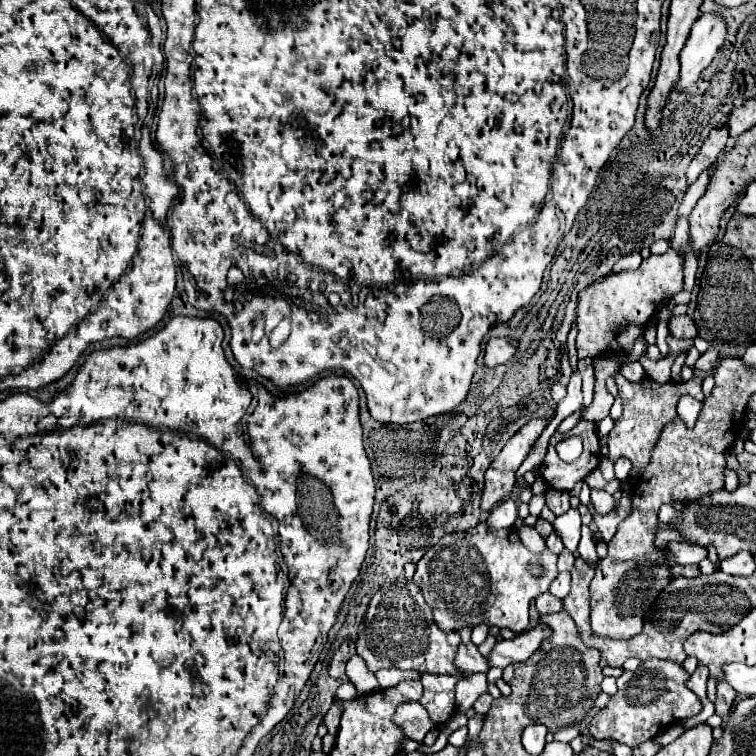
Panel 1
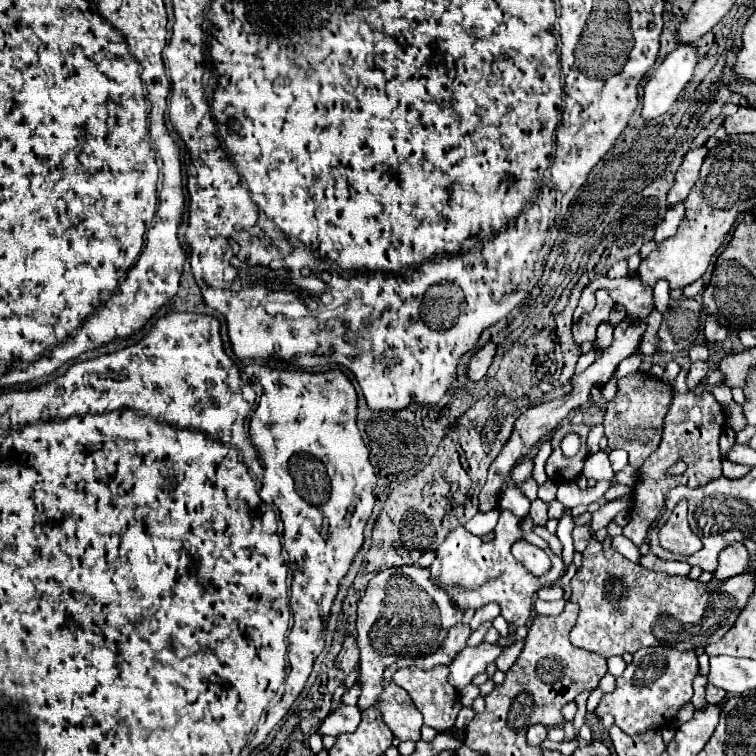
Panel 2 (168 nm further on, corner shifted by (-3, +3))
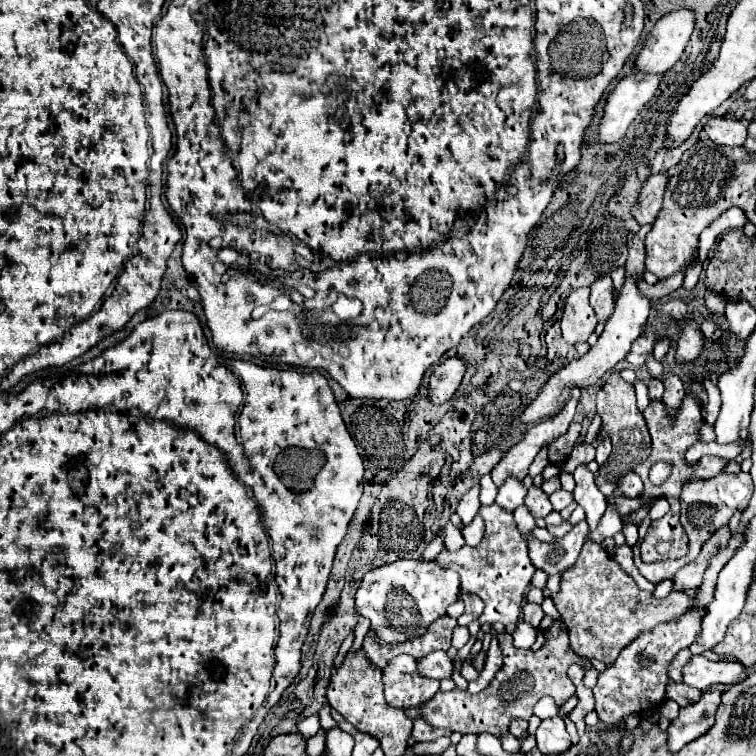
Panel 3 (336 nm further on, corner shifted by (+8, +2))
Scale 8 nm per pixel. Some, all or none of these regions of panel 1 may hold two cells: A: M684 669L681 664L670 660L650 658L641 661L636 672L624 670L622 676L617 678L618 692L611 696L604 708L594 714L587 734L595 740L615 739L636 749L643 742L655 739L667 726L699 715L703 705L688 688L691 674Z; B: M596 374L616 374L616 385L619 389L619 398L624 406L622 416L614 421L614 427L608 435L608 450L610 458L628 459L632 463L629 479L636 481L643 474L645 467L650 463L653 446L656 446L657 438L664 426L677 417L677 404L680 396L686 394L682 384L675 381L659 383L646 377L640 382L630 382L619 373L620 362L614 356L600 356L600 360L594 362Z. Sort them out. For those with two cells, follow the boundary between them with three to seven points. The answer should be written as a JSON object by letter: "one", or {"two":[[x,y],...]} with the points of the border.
{"A":"one","B":"one"}

